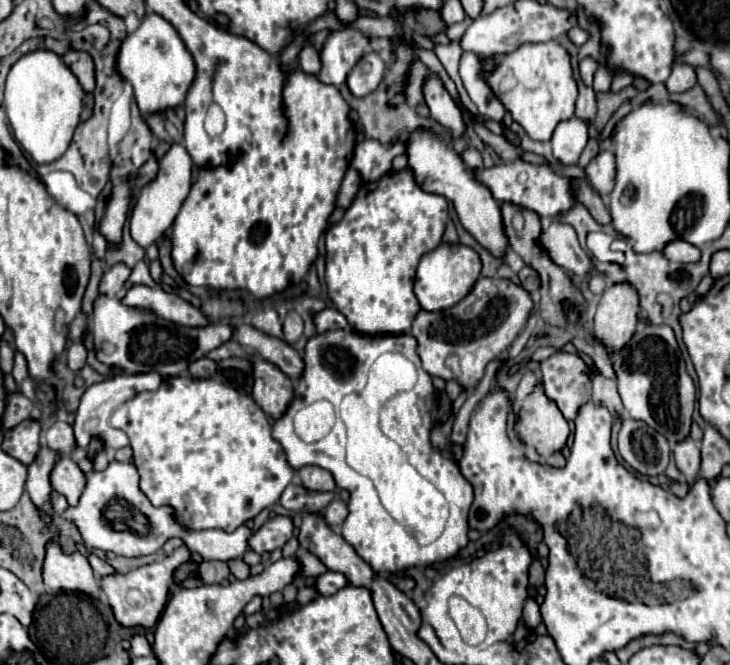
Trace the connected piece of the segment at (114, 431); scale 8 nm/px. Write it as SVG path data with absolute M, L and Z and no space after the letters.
M147 372L147 374L127 374L127 376L115 376L115 378L107 378L99 384L93 384L85 390L85 394L81 396L81 404L79 404L79 410L77 410L77 416L75 416L75 424L73 424L73 430L75 430L75 438L77 438L77 444L81 448L87 448L89 446L89 440L93 436L99 436L105 440L105 446L107 448L123 448L129 444L129 438L123 430L119 428L113 428L111 426L111 414L115 412L115 408L119 408L123 402L129 402L131 398L135 398L135 394L143 392L143 390L157 390L159 384L163 382L163 376L161 374L155 374L155 372Z

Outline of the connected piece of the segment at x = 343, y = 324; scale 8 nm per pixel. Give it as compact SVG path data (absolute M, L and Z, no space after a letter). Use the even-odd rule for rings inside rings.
M325 308L325 310L321 310L315 316L315 328L317 328L319 334L321 332L327 332L327 330L347 330L349 328L349 322L335 308Z

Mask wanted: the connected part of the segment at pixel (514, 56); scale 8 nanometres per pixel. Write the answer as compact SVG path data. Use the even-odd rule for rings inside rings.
M559 42L525 44L511 54L497 56L497 64L497 70L485 74L485 80L513 114L513 120L519 122L533 140L549 140L559 122L573 118L577 82L571 72L569 54Z

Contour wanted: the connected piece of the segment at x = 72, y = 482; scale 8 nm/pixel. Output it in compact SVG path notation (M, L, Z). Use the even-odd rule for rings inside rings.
M63 456L55 464L51 472L51 486L55 488L55 492L67 498L69 506L75 507L79 502L79 496L85 490L85 484L87 484L87 476L83 474L83 470L79 470L77 462L71 456Z

